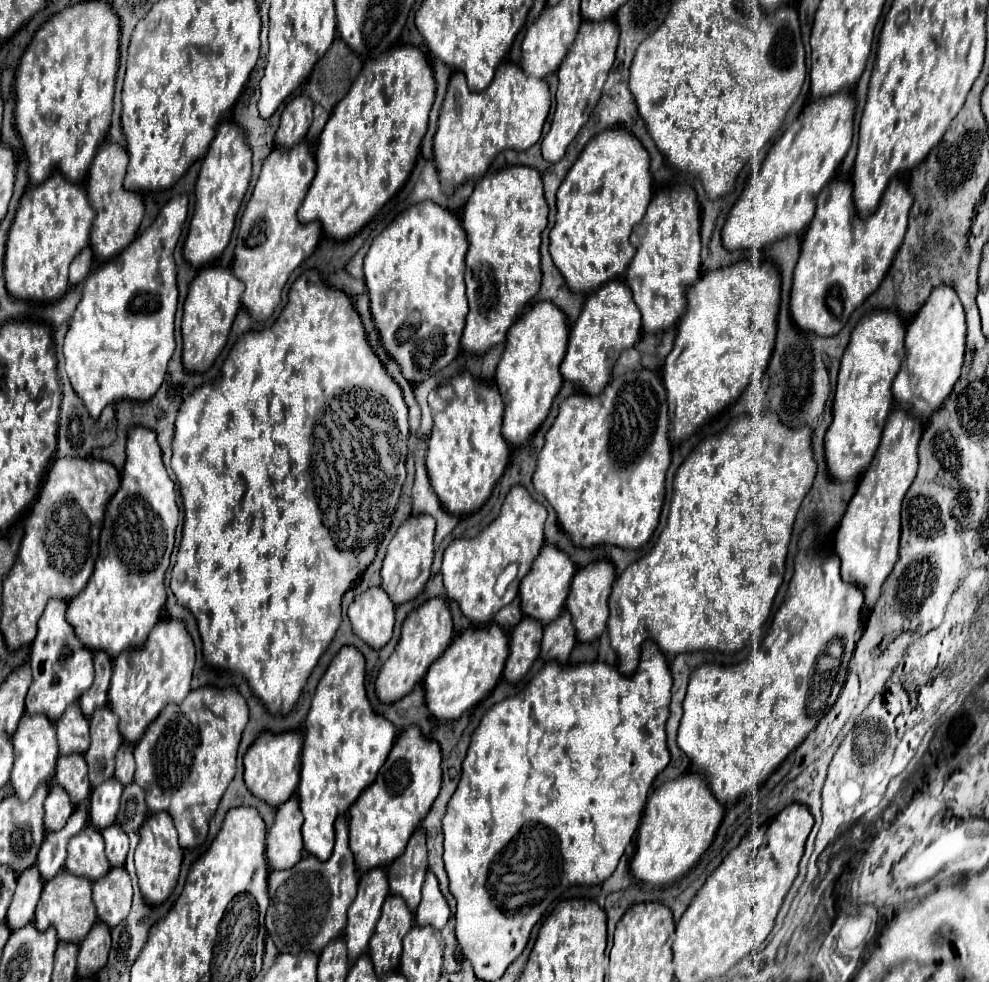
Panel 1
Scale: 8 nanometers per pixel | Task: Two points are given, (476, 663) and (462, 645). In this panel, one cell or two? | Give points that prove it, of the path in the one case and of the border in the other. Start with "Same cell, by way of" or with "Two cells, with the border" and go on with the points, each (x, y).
Same cell, by way of (472, 648)

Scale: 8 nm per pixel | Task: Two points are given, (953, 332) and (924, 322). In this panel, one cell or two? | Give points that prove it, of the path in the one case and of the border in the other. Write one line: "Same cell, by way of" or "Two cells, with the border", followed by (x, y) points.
Same cell, by way of (955, 331)

